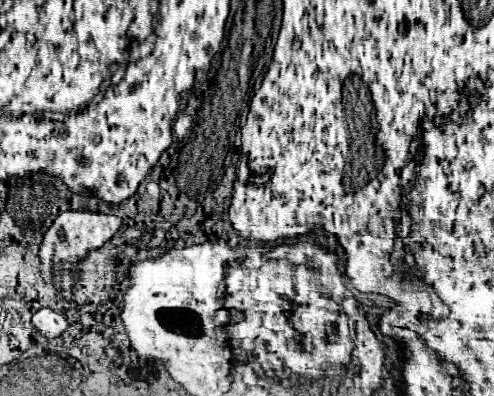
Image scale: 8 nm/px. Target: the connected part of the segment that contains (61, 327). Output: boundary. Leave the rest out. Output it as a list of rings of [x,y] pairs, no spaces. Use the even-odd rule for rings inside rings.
[[[40,308],[34,316],[32,322],[38,332],[42,332],[46,338],[56,338],[68,328],[68,320],[64,314],[52,310],[52,308]]]

